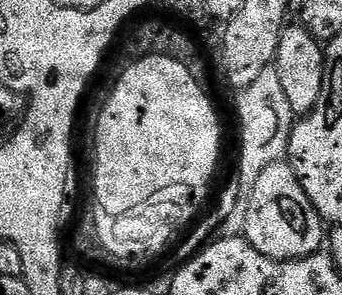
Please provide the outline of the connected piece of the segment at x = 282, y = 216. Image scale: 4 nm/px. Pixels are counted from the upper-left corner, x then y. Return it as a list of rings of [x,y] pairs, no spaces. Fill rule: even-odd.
[[[285,161],[273,162],[260,172],[260,180],[256,180],[256,188],[252,188],[244,237],[254,245],[256,252],[281,262],[307,258],[323,249],[322,217],[312,200],[308,200],[296,172]]]

